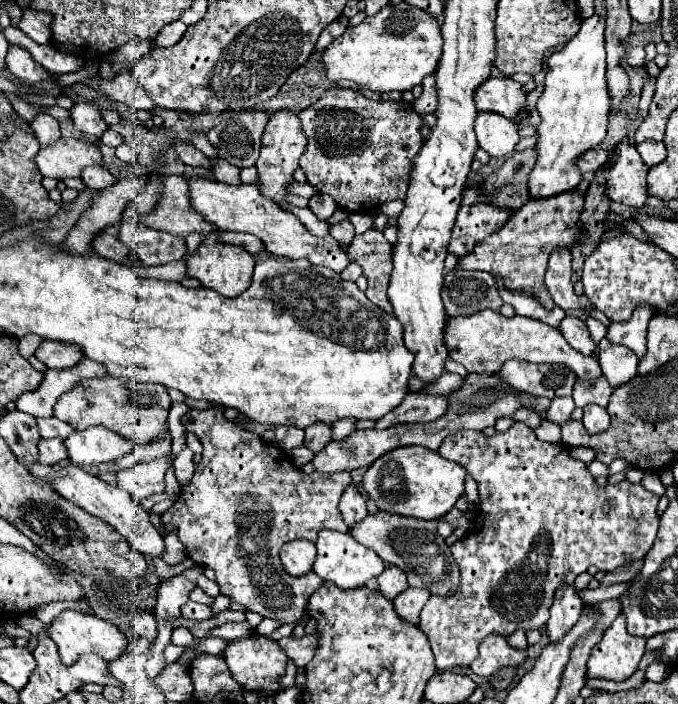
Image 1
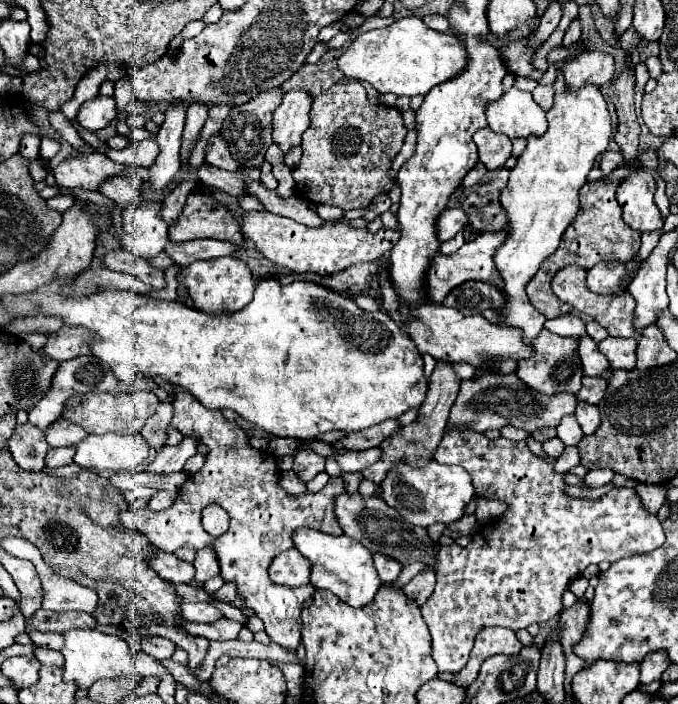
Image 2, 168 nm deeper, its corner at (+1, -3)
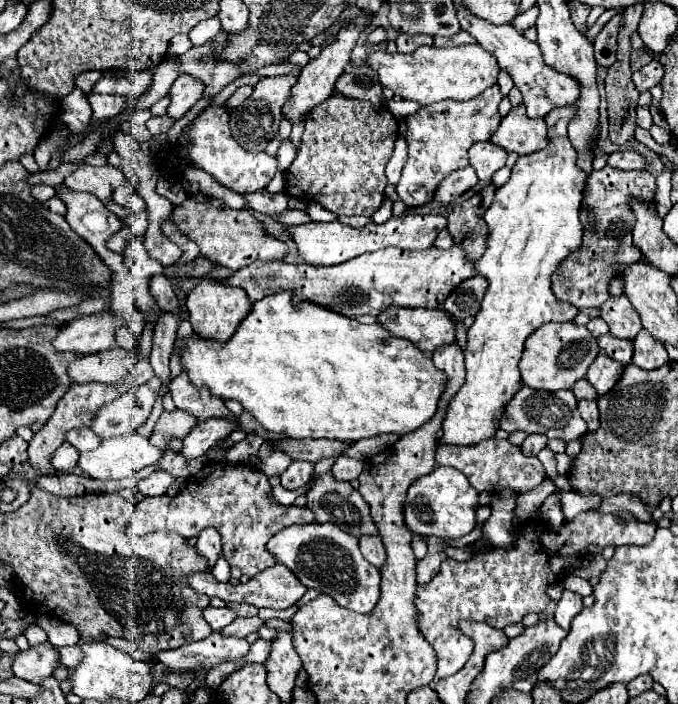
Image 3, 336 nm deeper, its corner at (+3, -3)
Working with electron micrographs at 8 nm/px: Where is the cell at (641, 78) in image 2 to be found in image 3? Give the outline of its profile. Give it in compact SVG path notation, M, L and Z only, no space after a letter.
M649 106L637 107L636 114L637 114L636 116L637 126L644 129L649 129L652 126L653 119L649 110Z

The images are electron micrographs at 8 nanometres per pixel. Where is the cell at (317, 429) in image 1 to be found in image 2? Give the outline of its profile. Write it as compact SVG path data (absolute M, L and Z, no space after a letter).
M303 449L295 455L295 461L293 461L293 473L299 475L299 479L303 483L311 481L317 473L321 473L325 469L325 459L317 453L313 453L311 449Z

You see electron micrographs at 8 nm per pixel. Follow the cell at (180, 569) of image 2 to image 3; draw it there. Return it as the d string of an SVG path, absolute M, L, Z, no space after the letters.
M277 563L265 571L261 571L257 577L249 579L247 583L219 583L209 571L197 571L197 573L189 573L187 575L189 587L193 587L193 591L197 593L205 593L207 597L221 597L227 603L249 603L255 607L269 607L269 609L287 609L291 605L295 605L307 591L307 587L297 579L297 575L293 575L293 571L289 567L285 567L283 563Z

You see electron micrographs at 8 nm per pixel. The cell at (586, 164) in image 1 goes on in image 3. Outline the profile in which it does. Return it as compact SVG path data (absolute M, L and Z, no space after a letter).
M629 149L629 151L617 151L607 155L607 165L609 167L617 167L617 169L645 169L645 159L643 155L639 155L637 151Z

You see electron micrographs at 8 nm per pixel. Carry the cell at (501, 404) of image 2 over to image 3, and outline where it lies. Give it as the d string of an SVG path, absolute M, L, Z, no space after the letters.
M521 385L521 389L513 395L513 399L505 405L503 417L499 421L499 427L505 431L525 431L525 433L543 433L549 439L553 439L555 435L567 435L567 437L557 437L557 439L565 439L565 441L573 441L579 439L587 433L587 425L581 419L579 411L577 411L577 401L573 391L537 391L531 389L527 385Z

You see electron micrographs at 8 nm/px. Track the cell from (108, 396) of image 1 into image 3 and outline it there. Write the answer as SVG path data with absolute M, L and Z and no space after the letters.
M147 385L135 387L111 403L101 407L91 423L91 429L99 437L115 437L115 435L129 435L137 431L149 417L157 393L153 393Z

